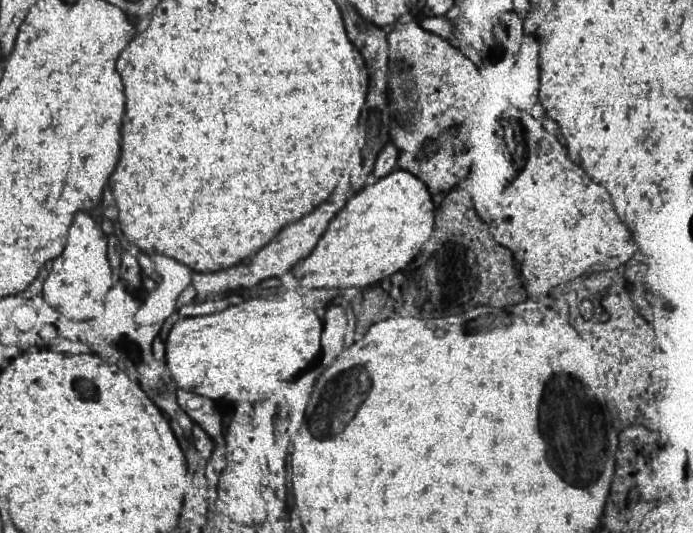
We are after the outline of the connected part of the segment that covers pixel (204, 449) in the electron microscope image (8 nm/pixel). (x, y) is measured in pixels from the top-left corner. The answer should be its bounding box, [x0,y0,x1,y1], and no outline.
[193,427,213,459]

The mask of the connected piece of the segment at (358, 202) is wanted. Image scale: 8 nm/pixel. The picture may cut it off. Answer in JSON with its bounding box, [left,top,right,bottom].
[291,169,435,289]

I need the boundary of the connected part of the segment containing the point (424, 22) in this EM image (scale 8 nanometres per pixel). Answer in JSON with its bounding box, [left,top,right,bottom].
[419,17,455,39]

